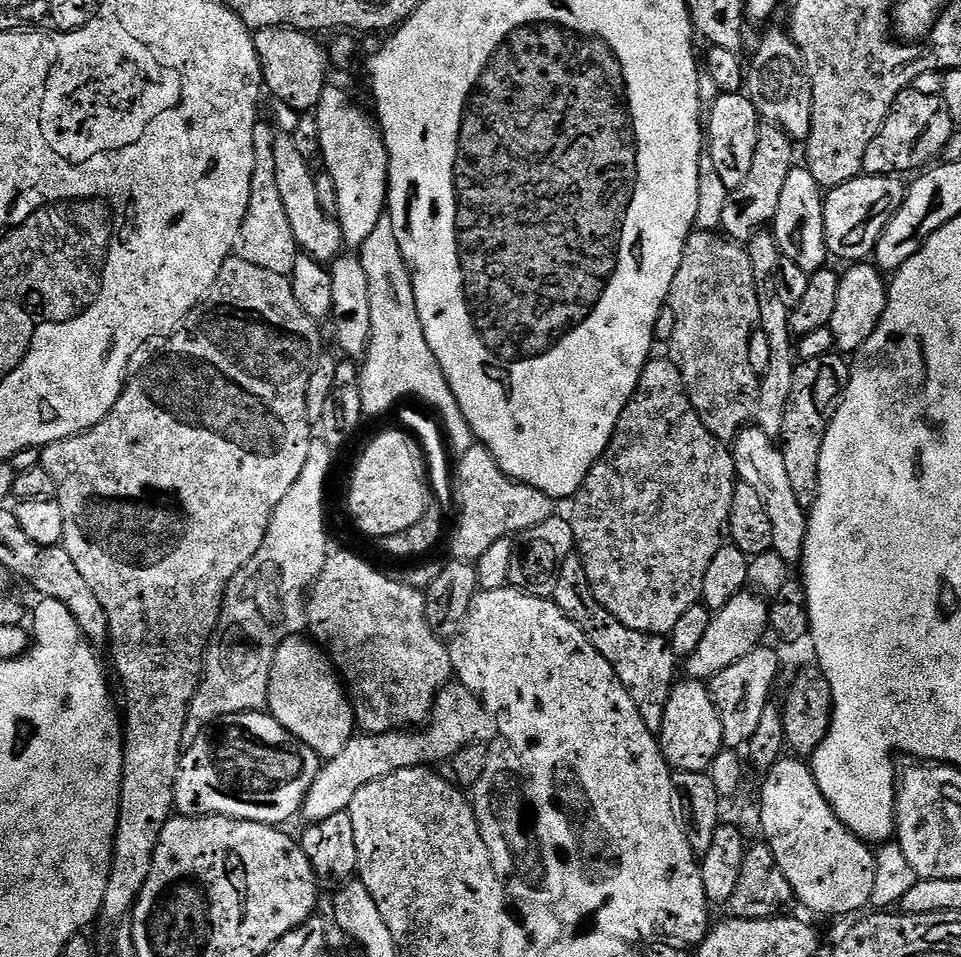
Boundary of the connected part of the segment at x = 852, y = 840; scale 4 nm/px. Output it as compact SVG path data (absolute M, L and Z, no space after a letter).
M781 758L775 766L767 769L766 775L768 776L764 780L764 786L760 790L759 810L760 810L760 825L762 827L762 836L766 841L769 848L772 849L772 853L776 855L776 861L782 866L782 870L786 874L786 878L790 882L792 887L793 897L797 901L800 900L809 908L812 912L817 912L820 916L848 916L851 912L856 912L859 908L868 908L872 902L872 895L874 894L874 878L876 877L876 852L873 851L865 841L860 837L848 831L848 827L843 824L838 817L836 817L836 811L828 804L828 800L822 794L822 790L818 786L816 781L816 775L813 774L811 767L803 759L800 758Z

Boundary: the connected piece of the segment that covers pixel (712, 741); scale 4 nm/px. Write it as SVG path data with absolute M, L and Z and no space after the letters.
M684 678L673 684L668 705L664 707L664 723L658 732L660 750L669 768L677 773L708 772L714 758L724 748L722 720L707 683Z

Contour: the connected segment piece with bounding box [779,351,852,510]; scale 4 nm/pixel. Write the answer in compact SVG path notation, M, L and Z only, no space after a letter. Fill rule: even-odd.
M835 351L796 365L794 390L790 390L790 402L786 406L786 418L782 422L779 439L782 441L786 474L790 474L790 486L794 486L794 494L798 494L798 502L805 510L811 509L818 498L822 446L826 442L830 422L840 409L840 402L844 399L844 391L851 377L849 361Z

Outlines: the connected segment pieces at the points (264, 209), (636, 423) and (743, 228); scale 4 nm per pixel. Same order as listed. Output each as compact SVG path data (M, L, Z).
M257 122L254 126L254 178L250 186L250 206L246 210L246 218L242 222L238 255L246 262L254 262L254 266L262 266L264 270L274 270L274 274L288 276L291 273L298 255L296 239L290 230L290 218L286 218L286 209L282 206L282 198L278 195L278 174L274 172L274 138L277 133L271 123Z
M671 359L651 360L644 365L638 386L634 394L626 402L622 414L616 423L614 434L606 446L606 450L594 462L594 466L586 474L582 486L577 490L571 501L572 533L576 535L575 551L582 558L586 566L586 578L590 578L592 592L596 601L610 614L614 614L628 629L636 629L652 635L671 635L674 626L678 624L682 614L690 610L690 606L701 603L703 597L703 582L706 579L706 570L718 550L726 545L732 527L730 526L731 506L734 502L734 490L738 483L736 475L736 460L732 456L732 448L723 440L719 440L710 429L704 425L704 417L692 405L688 397L688 390L684 385L684 378L678 366Z
M761 123L758 146L754 146L754 163L750 165L750 174L746 174L742 186L729 191L728 201L722 210L720 228L723 235L737 242L747 242L773 223L786 178L797 163L796 148L794 141L776 124Z

